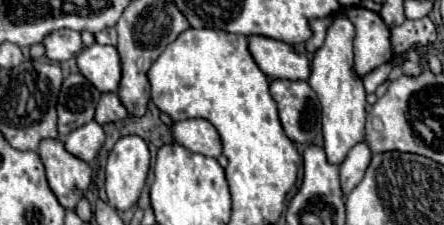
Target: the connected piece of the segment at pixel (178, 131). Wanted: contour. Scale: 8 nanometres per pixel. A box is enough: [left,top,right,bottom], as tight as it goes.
[171,118,221,158]

